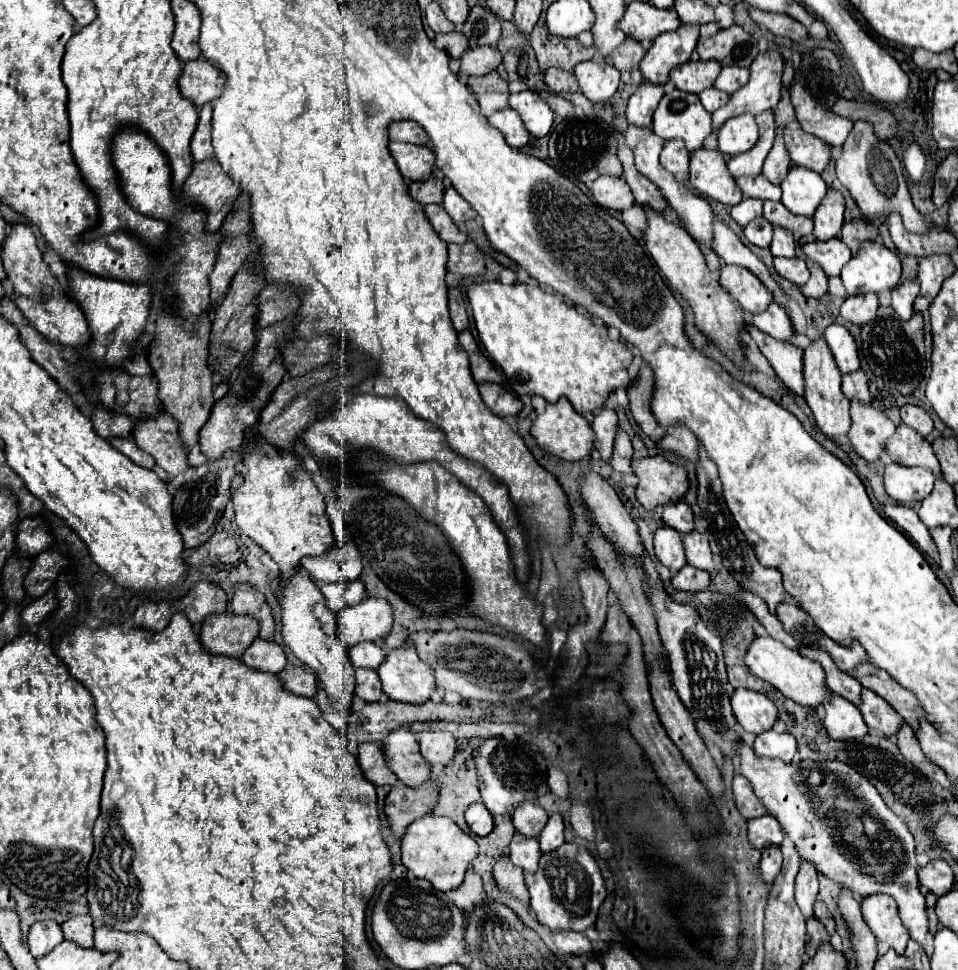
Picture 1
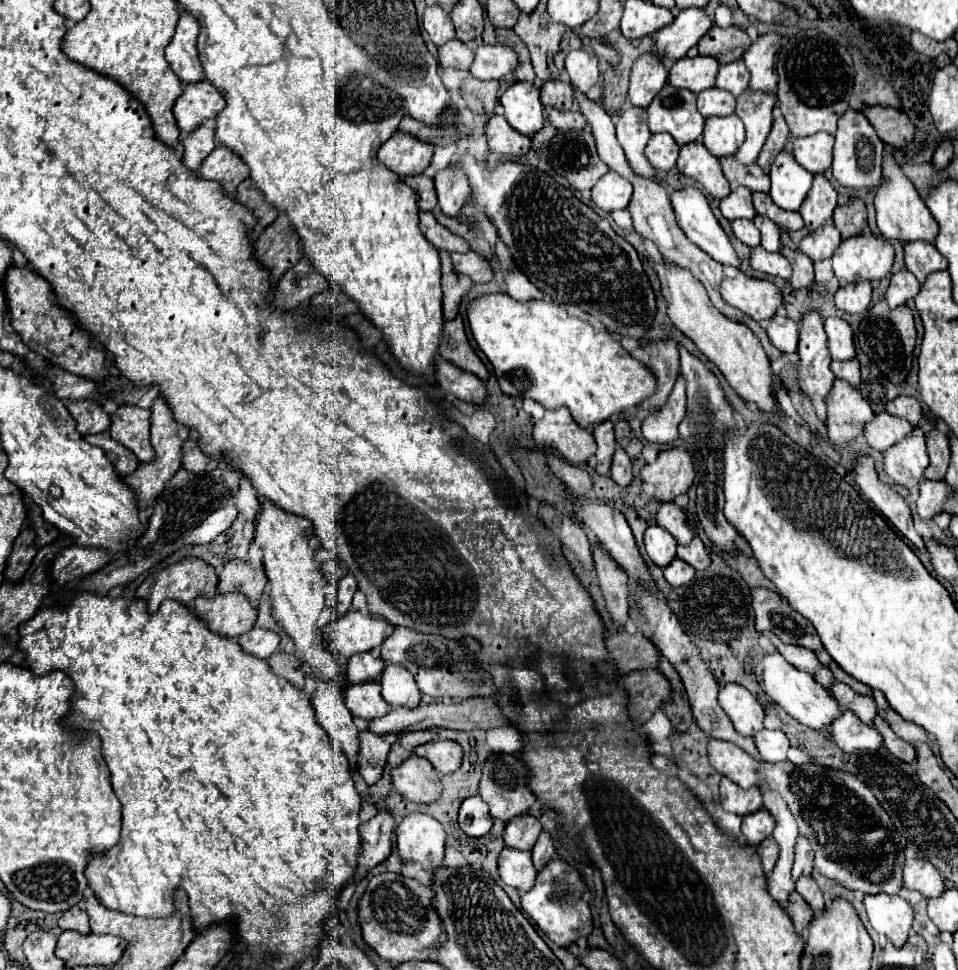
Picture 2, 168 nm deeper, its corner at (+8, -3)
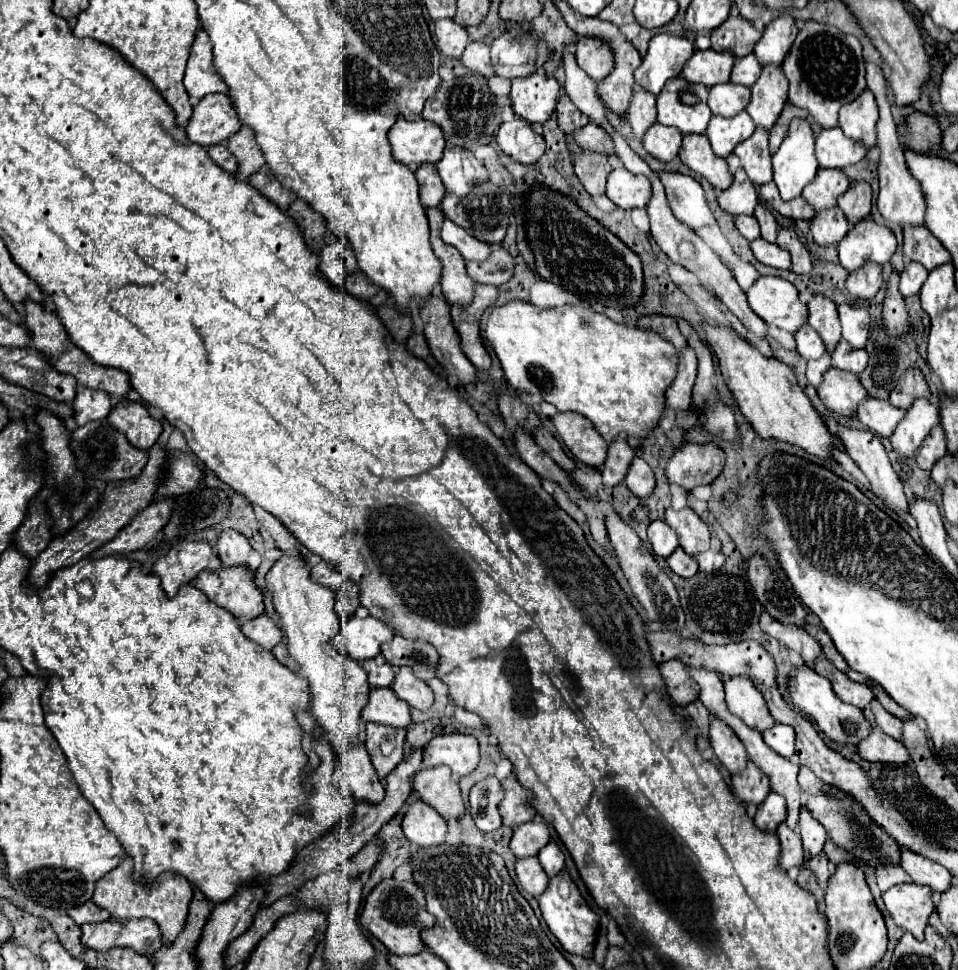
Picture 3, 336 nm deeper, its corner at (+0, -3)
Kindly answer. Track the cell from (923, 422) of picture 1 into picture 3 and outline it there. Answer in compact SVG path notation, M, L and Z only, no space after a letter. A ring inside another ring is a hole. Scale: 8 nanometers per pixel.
M910 368L900 378L900 382L896 384L896 388L890 392L888 400L890 400L892 406L908 410L912 406L912 400L918 400L918 398L930 400L932 394L930 394L930 388L928 388L922 372L918 368Z

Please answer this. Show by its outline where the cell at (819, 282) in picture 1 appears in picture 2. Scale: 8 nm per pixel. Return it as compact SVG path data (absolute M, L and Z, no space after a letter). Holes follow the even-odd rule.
M786 246L780 248L780 254L784 258L788 258L788 262L792 264L794 272L792 272L790 282L792 282L794 288L806 288L814 282L814 264L808 256L804 256L800 250L792 250L792 248L786 248Z

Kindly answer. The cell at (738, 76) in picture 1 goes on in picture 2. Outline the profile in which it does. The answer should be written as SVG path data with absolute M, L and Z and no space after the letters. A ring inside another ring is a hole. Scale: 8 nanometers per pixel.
M736 60L736 62L724 64L720 68L716 86L732 92L734 96L740 96L740 92L744 92L744 88L748 86L748 82L750 82L750 72L748 72L744 60Z

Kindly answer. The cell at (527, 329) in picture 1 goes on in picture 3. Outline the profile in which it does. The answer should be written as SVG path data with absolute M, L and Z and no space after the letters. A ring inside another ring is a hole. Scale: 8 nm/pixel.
M520 300L496 306L488 316L484 338L494 348L504 376L514 390L540 394L542 400L554 404L558 412L578 412L586 416L606 442L612 442L620 434L644 438L652 432L664 412L664 392L676 378L678 354L662 336L636 326L616 324L604 314L582 312L582 308L576 306L540 310Z

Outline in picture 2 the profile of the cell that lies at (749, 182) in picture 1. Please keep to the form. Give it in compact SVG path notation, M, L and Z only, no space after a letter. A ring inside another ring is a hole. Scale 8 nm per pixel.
M728 156L722 164L724 176L728 178L730 186L746 186L752 192L768 192L770 178L768 174L754 162L754 164L740 164L736 156Z

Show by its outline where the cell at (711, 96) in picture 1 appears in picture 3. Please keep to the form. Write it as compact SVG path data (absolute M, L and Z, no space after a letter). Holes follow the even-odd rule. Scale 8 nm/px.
M726 82L726 84L718 84L710 88L708 106L712 114L732 118L748 106L748 100L750 100L750 88Z

